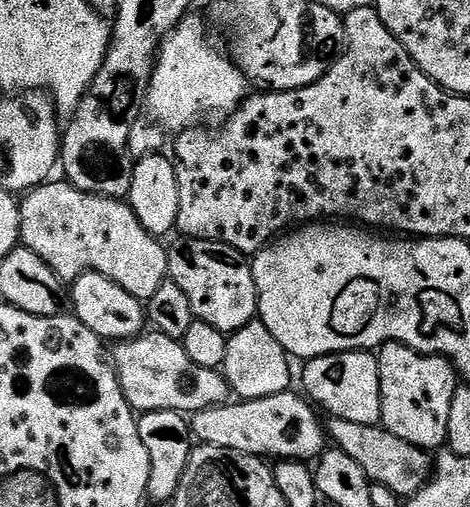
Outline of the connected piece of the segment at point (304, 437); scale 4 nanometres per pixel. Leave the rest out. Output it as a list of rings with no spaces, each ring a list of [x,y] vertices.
[[[288,390],[269,398],[216,404],[213,408],[194,413],[189,420],[192,437],[199,444],[221,446],[260,458],[275,456],[279,460],[314,461],[323,455],[329,437],[324,421],[319,421],[315,414],[316,409],[296,392]]]

